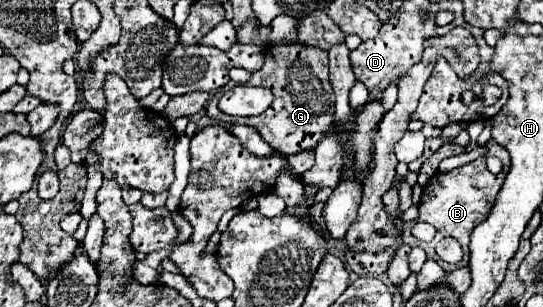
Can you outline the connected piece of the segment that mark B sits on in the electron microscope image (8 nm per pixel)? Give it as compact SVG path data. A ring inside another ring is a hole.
M492 139L486 143L486 147L488 147L488 155L496 155L496 157L500 158L503 164L502 171L500 171L498 175L492 175L492 173L486 169L486 157L482 157L482 159L476 159L476 161L472 161L472 163L468 163L468 165L462 165L462 167L458 167L458 169L452 169L452 171L448 171L448 173L436 173L434 177L430 177L428 185L426 185L424 191L422 191L422 199L420 199L420 205L418 205L418 221L424 221L424 223L434 225L436 237L434 237L430 243L418 241L418 239L414 239L412 233L410 233L410 223L404 223L404 225L402 225L402 243L404 243L404 245L408 245L408 247L422 247L422 249L426 251L428 259L434 259L436 263L440 263L440 261L438 261L440 257L438 257L436 251L434 251L436 243L438 243L440 239L444 239L444 237L454 237L454 239L462 245L462 249L464 249L464 259L462 259L458 265L460 265L460 267L466 267L466 265L468 265L468 257L470 257L470 253L468 253L470 233L472 233L472 229L474 229L478 223L482 223L482 221L488 217L490 209L492 209L494 203L496 203L498 191L500 191L500 187L502 187L502 183L504 183L504 177L506 177L511 165L508 151L504 151L504 149L502 149L500 145L496 145Z

